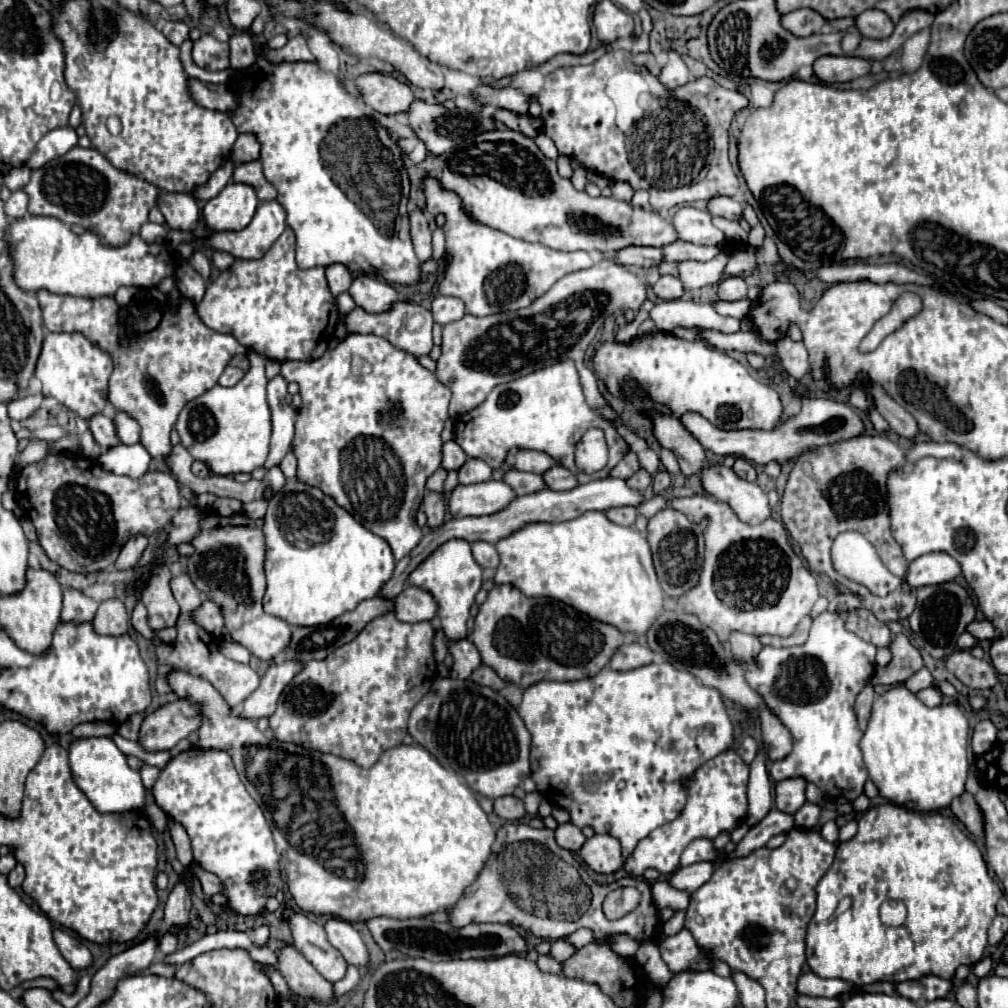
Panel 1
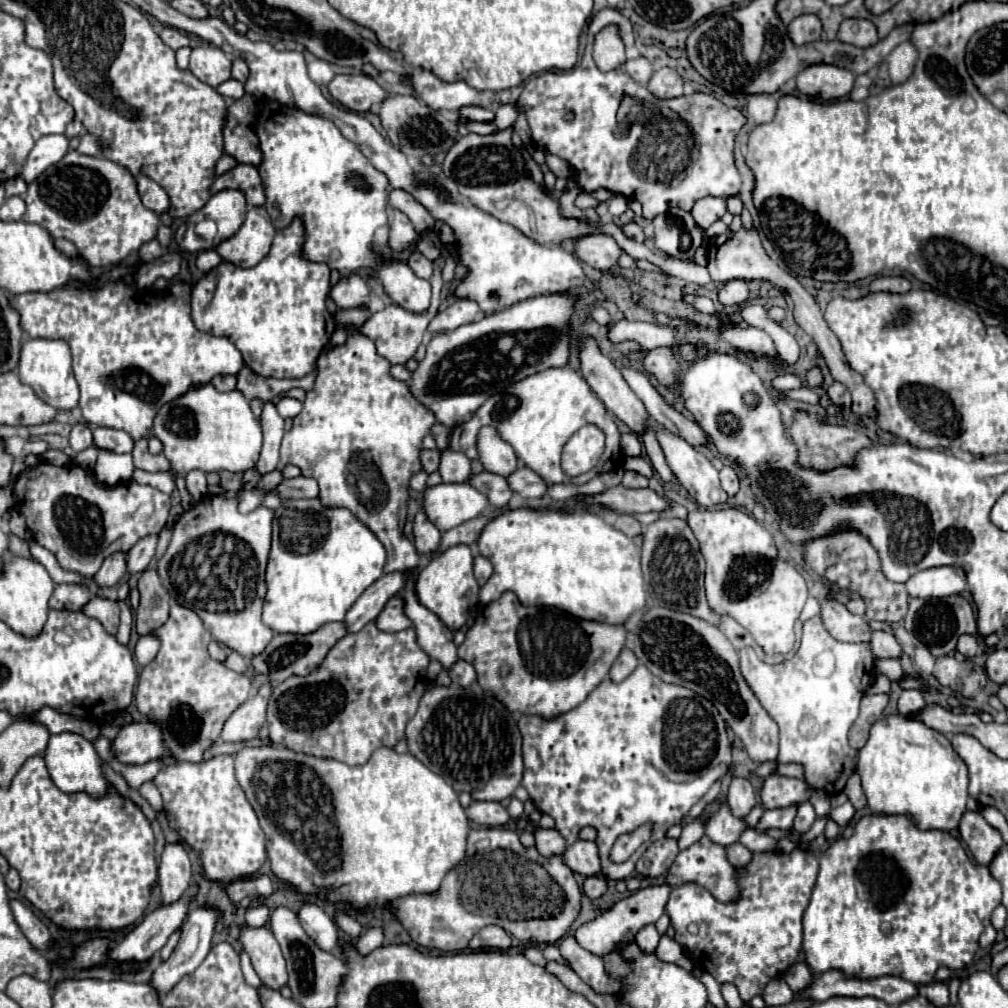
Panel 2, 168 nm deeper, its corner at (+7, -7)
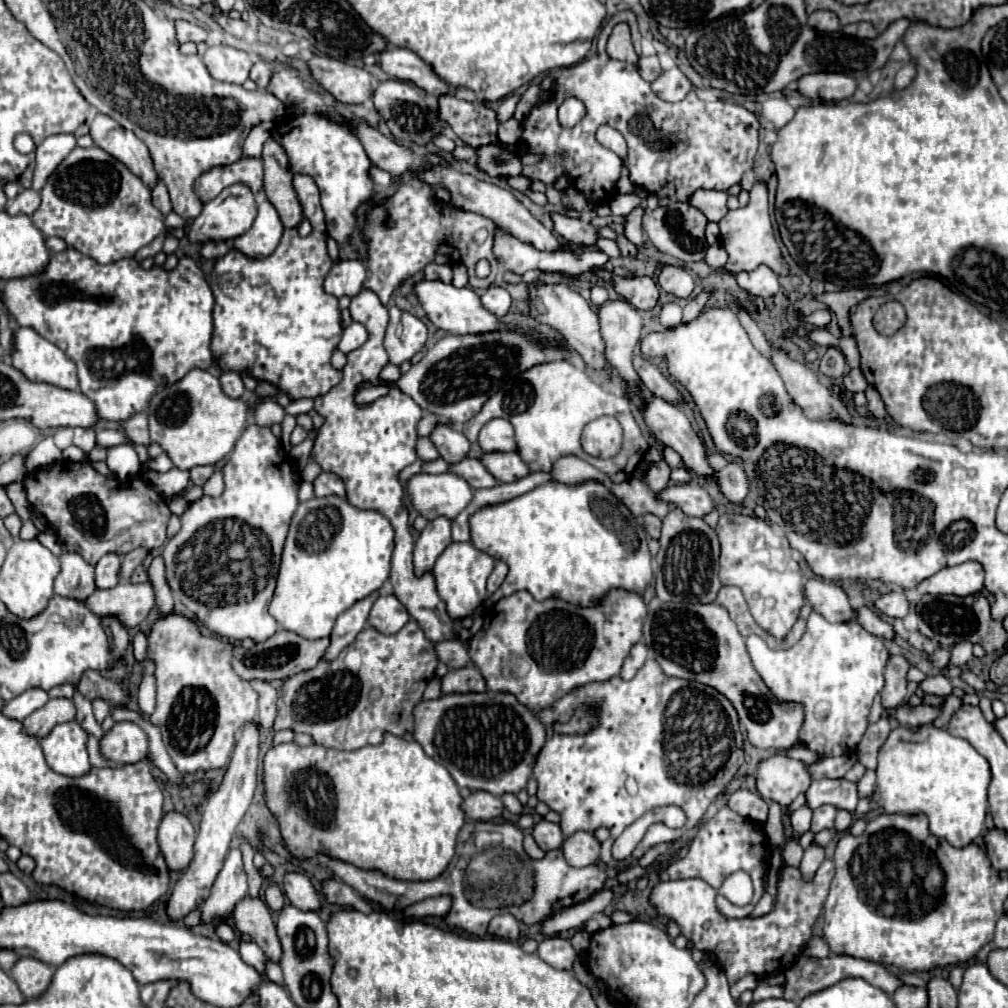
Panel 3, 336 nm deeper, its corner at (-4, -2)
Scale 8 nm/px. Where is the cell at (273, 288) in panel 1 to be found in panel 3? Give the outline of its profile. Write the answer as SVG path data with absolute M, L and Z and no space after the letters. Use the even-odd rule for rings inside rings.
M294 174L294 192L298 194L298 200L300 200L300 206L302 206L302 212L304 216L310 220L312 224L312 232L310 236L300 236L296 228L286 228L284 230L284 236L278 244L278 248L274 250L272 256L268 258L246 258L244 254L240 254L238 250L230 250L226 256L222 256L216 266L214 266L214 272L210 276L210 288L212 288L212 294L214 294L214 334L212 334L212 352L214 356L218 358L218 366L220 370L234 370L234 372L244 372L244 370L250 370L250 374L262 382L270 382L274 384L276 388L288 392L288 396L292 400L296 398L316 398L320 394L326 394L332 386L336 386L342 378L342 372L340 370L334 370L330 366L330 356L342 336L342 318L340 318L340 308L338 308L338 298L334 298L332 294L326 294L324 292L324 286L322 282L326 280L326 274L330 272L330 266L332 266L332 260L328 258L328 252L326 252L326 240L328 240L328 230L326 230L326 222L324 222L324 212L322 212L322 206L320 206L320 196L318 196L318 188L314 184L314 180L310 176L302 176L302 174Z

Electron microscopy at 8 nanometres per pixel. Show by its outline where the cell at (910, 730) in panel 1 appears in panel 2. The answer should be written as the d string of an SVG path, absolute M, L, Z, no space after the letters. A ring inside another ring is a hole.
M891 715L871 727L865 747L859 751L857 773L867 805L873 813L909 815L919 829L953 831L967 809L967 765L953 751L949 739L919 721Z

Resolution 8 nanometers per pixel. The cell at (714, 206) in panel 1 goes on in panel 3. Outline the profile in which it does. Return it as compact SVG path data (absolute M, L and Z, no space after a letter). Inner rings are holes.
M696 190L692 194L692 198L690 198L690 204L694 208L698 208L710 222L720 222L726 216L726 212L728 212L726 200L728 200L726 192Z

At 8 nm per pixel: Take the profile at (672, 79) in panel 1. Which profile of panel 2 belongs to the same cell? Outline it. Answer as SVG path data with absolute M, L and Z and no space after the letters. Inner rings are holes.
M661 67L653 73L651 81L647 83L647 89L659 99L681 97L683 95L683 79L675 69Z

